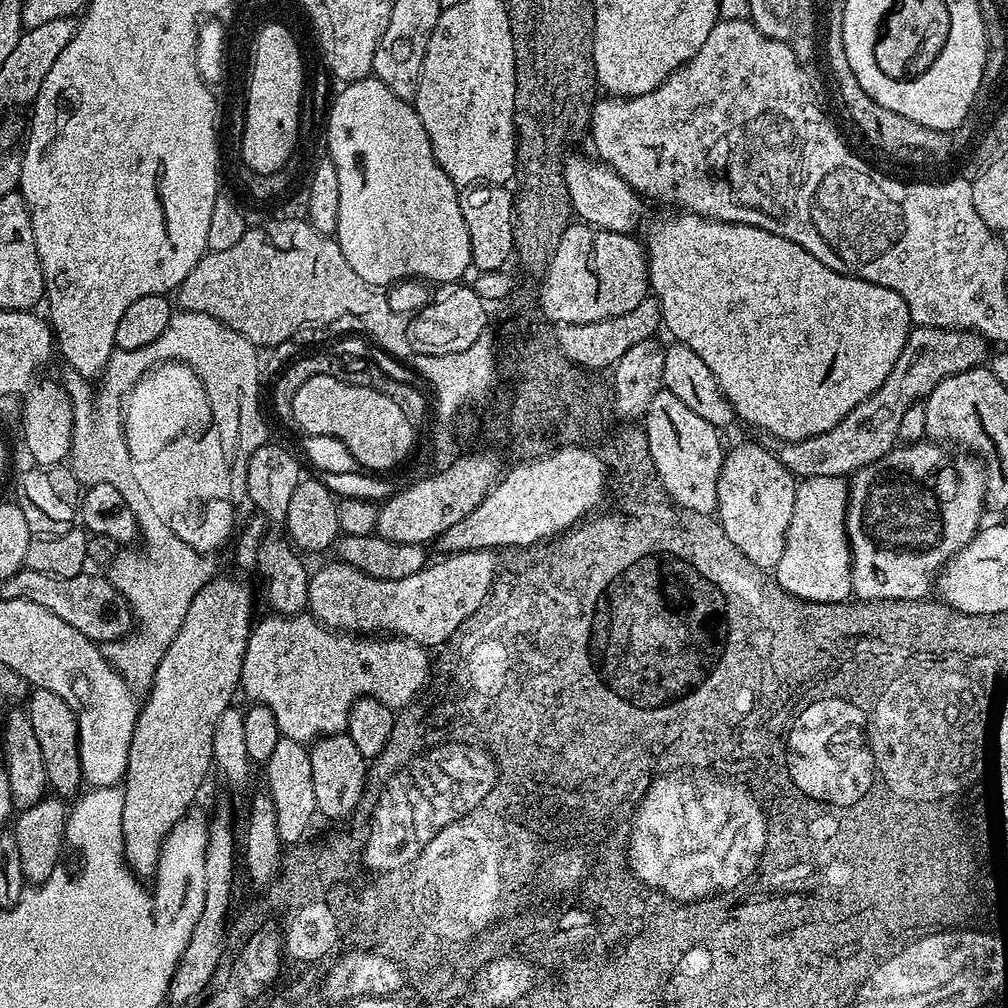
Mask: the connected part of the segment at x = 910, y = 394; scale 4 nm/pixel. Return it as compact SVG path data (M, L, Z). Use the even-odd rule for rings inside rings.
M913 327L886 382L882 382L882 386L878 386L874 394L870 394L850 414L846 414L846 418L842 418L838 426L826 430L826 434L781 443L778 448L780 461L797 478L851 477L859 468L878 462L897 447L902 414L906 414L912 404L927 398L934 386L938 386L938 382L983 365L990 356L988 348L990 349L989 341L976 332L958 328Z

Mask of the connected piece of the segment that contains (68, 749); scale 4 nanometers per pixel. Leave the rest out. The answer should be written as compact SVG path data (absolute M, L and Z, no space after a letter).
M32 688L26 701L26 711L30 726L34 726L34 738L38 738L38 746L42 750L42 762L46 762L49 789L61 798L69 798L68 796L72 795L75 797L81 791L82 777L78 722L74 718L74 710L70 710L70 706L66 706L66 702L58 698L58 694L50 694L50 690Z

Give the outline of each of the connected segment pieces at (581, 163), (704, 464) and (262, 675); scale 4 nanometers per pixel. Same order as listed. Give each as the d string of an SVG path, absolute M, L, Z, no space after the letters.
M588 156L564 157L564 181L570 194L572 211L583 223L601 232L635 233L644 220L645 197L635 192L613 168L599 158Z
M667 390L654 394L648 413L642 417L642 427L648 439L648 453L660 487L673 504L687 512L703 516L718 508L718 478L724 465L725 445L720 445L721 433L706 418L694 414L686 402L674 398Z
M268 614L265 620L257 619L252 626L252 633L248 636L246 642L246 654L242 658L242 674L240 675L240 688L249 697L249 701L264 704L274 714L274 718L278 718L278 730L281 737L286 740L293 740L305 746L311 745L322 736L334 736L343 733L348 726L348 715L352 709L352 705L356 701L369 696L378 702L382 702L386 707L399 710L404 708L408 703L411 705L425 691L426 685L430 680L430 656L421 645L415 640L406 640L403 638L377 638L372 634L341 634L333 632L330 628L325 628L311 614L301 614L296 616L280 616Z

